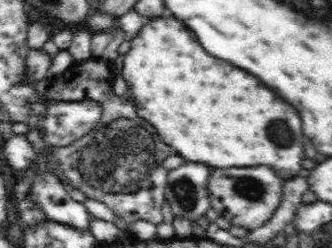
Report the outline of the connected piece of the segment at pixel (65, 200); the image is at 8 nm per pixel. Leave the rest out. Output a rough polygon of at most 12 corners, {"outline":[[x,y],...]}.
{"outline":[[43,175],[32,199],[50,222],[89,229],[91,214]]}

